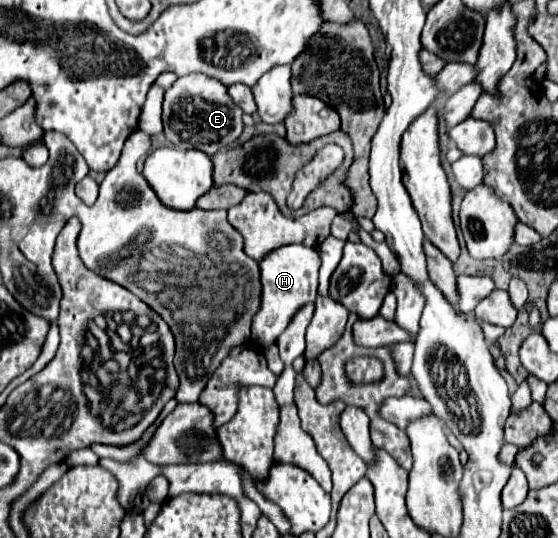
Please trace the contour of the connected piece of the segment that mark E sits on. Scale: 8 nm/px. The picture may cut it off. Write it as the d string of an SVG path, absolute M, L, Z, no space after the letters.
M185 75L179 77L171 89L165 91L163 101L163 125L165 137L177 149L201 149L207 155L215 155L219 149L237 141L243 133L243 111L229 99L227 87L213 77Z

